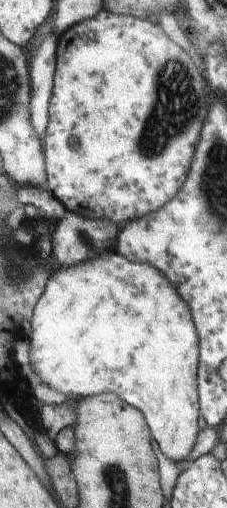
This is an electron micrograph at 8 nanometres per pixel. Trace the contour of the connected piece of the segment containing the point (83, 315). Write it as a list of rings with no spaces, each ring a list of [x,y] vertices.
[[[114,246],[104,255],[100,255],[97,259],[89,260],[88,263],[77,265],[76,267],[61,267],[58,271],[54,271],[49,278],[45,291],[42,293],[41,299],[35,306],[35,313],[31,320],[32,336],[29,338],[29,356],[31,368],[33,372],[41,379],[40,382],[48,387],[67,394],[74,398],[84,398],[98,396],[102,393],[116,393],[119,397],[138,410],[141,410],[149,422],[150,430],[153,432],[153,440],[158,440],[158,454],[164,455],[168,460],[175,463],[187,463],[187,459],[191,455],[191,449],[194,448],[197,440],[196,422],[198,422],[198,398],[196,398],[196,331],[190,320],[190,310],[188,305],[178,296],[177,289],[173,287],[161,275],[161,272],[148,263],[135,263],[122,256]]]

